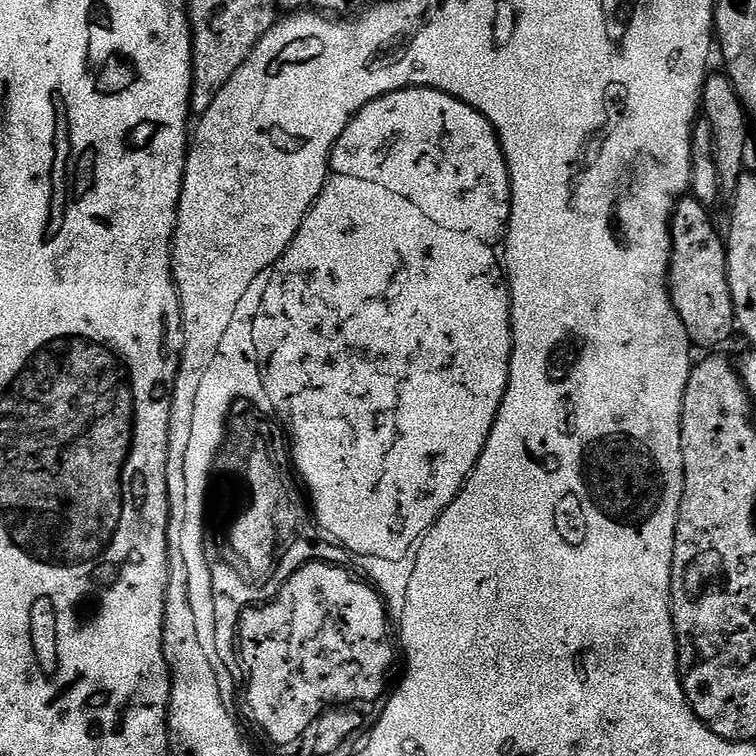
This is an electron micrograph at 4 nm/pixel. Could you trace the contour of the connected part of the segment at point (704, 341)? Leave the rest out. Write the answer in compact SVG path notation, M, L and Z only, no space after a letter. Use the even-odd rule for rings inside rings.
M690 194L676 201L672 212L672 261L668 267L668 293L686 334L697 349L716 350L734 333L736 315L728 281L725 237L712 221L713 213Z

